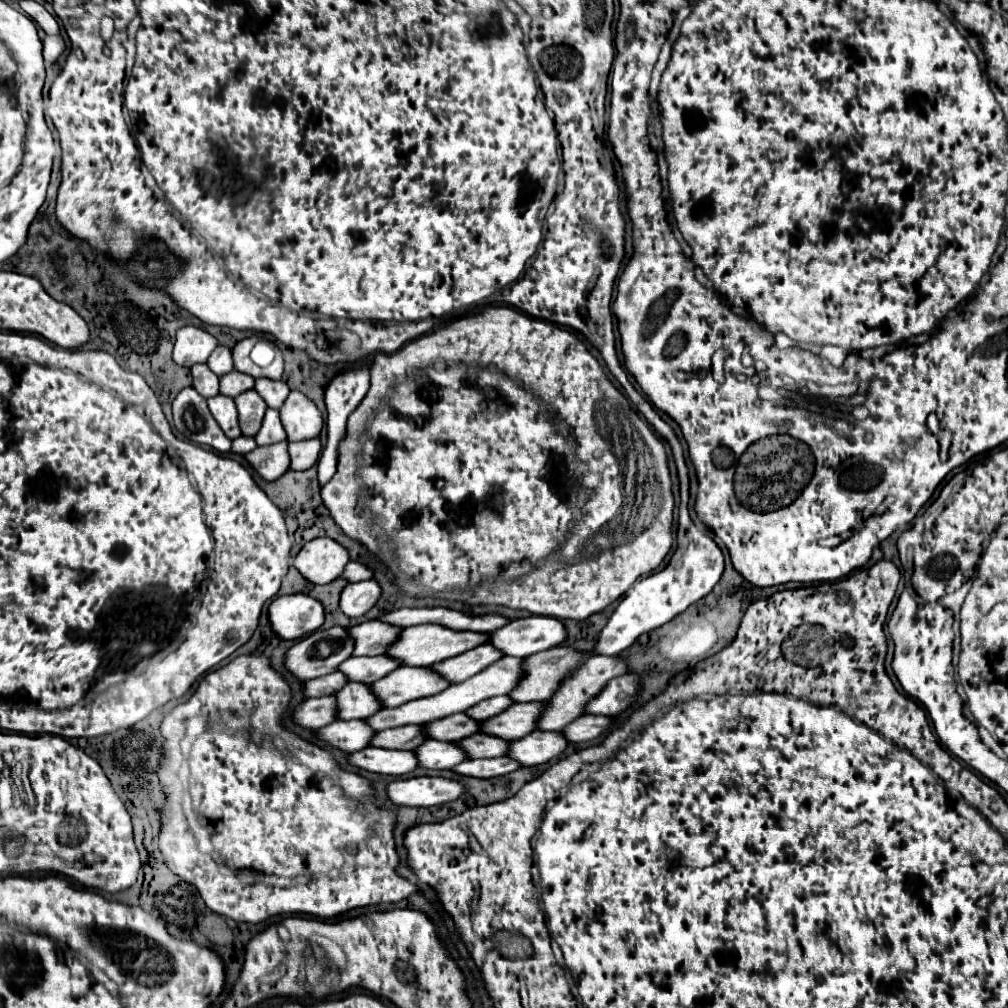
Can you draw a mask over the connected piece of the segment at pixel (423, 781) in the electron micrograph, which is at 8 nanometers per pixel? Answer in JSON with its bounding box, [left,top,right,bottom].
[387,778,465,806]

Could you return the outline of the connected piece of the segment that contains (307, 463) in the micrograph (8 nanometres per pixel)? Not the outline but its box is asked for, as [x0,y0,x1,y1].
[287,438,321,470]

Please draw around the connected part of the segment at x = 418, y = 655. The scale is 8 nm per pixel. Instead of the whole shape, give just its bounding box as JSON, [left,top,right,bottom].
[385,624,487,666]

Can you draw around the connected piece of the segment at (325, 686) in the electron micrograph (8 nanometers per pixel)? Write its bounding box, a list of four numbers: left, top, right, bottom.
[303,672,347,698]

